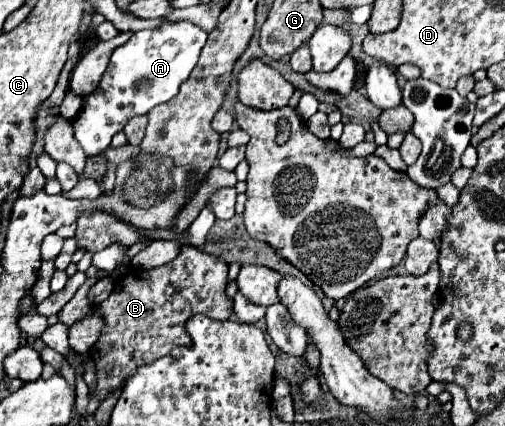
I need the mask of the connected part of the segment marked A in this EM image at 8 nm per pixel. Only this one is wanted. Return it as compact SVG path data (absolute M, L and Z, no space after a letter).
M181 19L175 23L163 21L157 29L137 31L125 45L117 47L97 91L85 99L81 113L73 119L75 139L85 153L89 157L99 155L109 147L111 137L123 131L131 117L145 115L155 105L173 99L179 93L181 83L189 79L193 65L197 65L205 41L207 33L199 25Z

